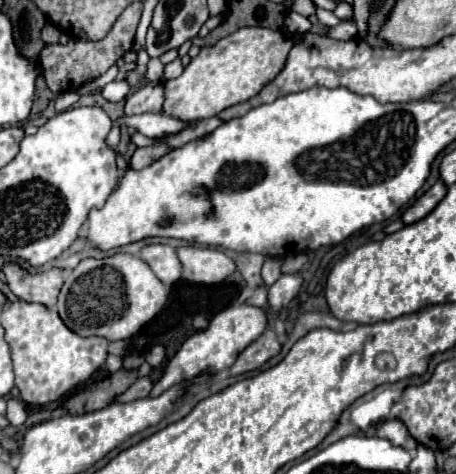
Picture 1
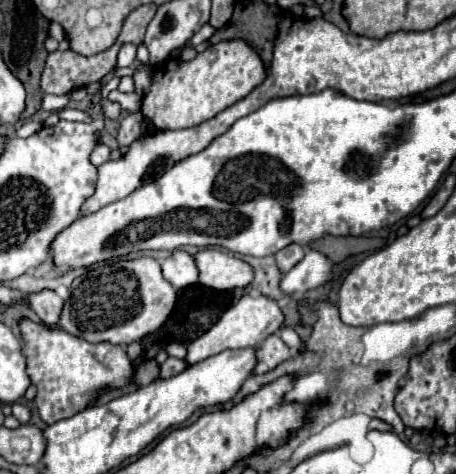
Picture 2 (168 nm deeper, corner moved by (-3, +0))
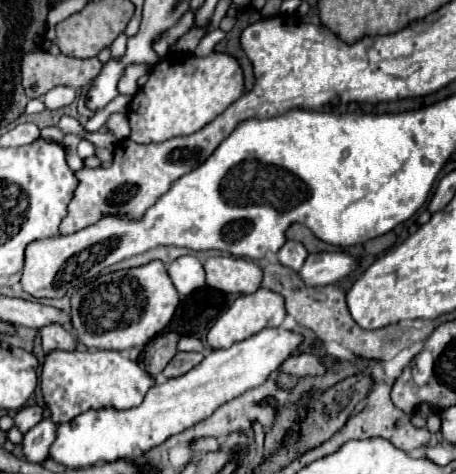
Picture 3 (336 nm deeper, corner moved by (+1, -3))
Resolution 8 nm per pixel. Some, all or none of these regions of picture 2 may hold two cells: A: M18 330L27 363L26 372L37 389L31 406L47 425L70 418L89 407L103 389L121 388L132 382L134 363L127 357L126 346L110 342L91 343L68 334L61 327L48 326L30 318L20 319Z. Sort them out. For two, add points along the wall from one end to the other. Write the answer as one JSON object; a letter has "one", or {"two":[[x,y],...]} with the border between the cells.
{"A":"one"}

